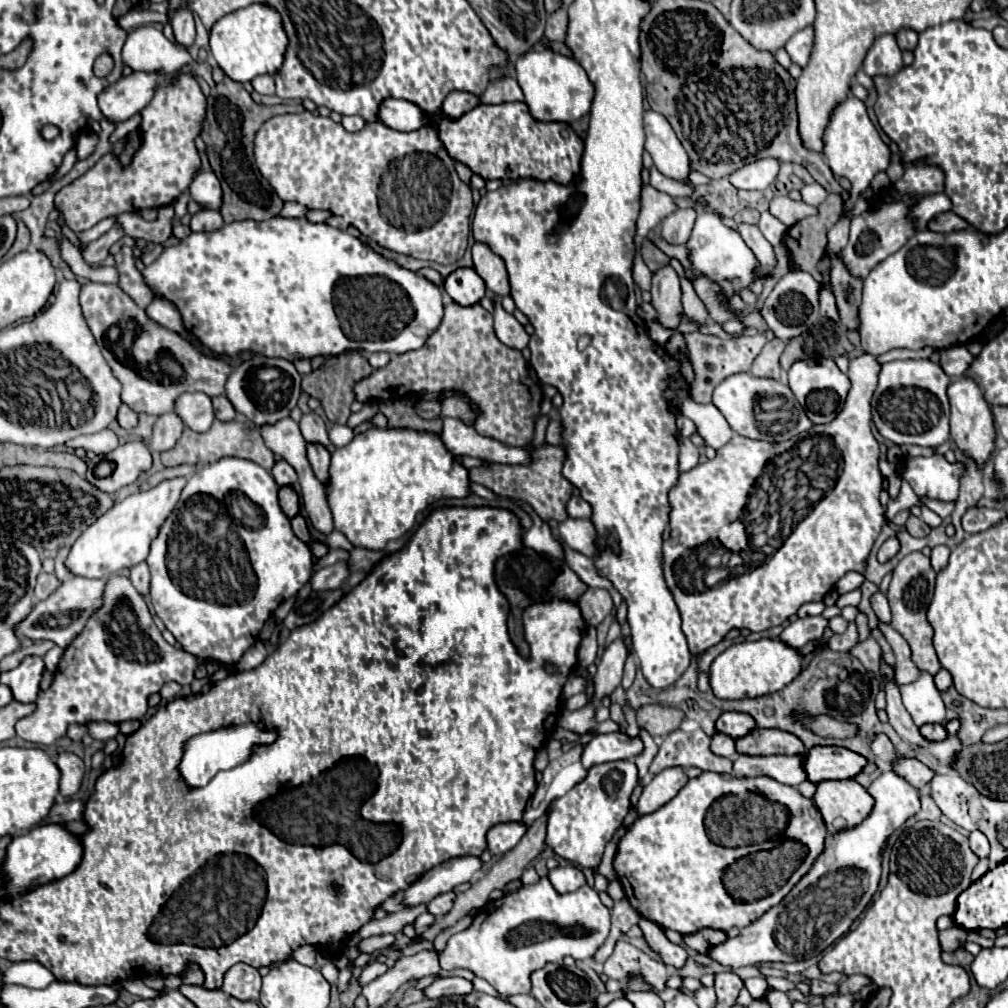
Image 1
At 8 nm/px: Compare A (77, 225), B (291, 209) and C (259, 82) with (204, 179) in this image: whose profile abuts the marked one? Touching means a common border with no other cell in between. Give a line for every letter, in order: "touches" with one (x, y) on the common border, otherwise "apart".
A: touches (193, 177)
B: apart
C: apart

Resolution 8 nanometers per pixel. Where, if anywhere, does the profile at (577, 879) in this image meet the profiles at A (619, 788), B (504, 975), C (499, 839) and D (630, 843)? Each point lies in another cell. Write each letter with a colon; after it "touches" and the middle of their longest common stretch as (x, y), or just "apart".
A: touches (576, 866)
B: touches (561, 893)
C: apart
D: apart

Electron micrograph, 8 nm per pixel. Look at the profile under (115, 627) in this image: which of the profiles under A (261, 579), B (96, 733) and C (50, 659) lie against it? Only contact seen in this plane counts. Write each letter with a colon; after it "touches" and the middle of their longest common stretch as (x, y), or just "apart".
A: touches (193, 654)
B: touches (103, 721)
C: touches (58, 661)

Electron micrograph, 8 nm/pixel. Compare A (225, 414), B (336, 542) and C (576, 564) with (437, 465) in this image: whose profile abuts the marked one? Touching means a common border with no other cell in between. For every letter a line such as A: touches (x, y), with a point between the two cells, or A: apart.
A: apart
B: touches (344, 536)
C: apart

